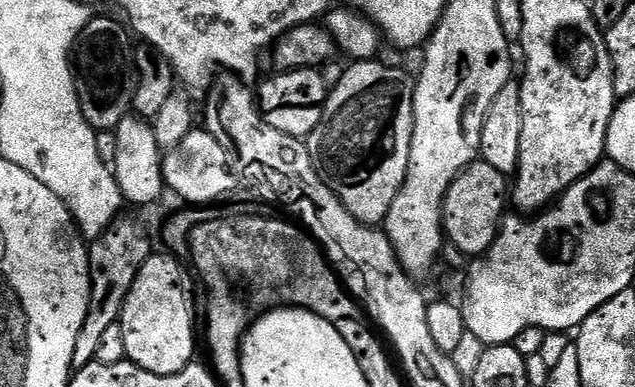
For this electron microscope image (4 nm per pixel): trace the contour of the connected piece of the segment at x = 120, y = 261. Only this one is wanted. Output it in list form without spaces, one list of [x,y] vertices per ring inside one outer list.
[[[117,220],[105,230],[104,234],[91,243],[88,252],[88,267],[92,273],[92,291],[86,320],[82,320],[82,332],[74,344],[73,371],[81,370],[86,364],[96,361],[98,343],[103,334],[120,321],[126,296],[142,268],[142,264],[153,253],[154,247],[142,231],[136,230],[132,222]]]

